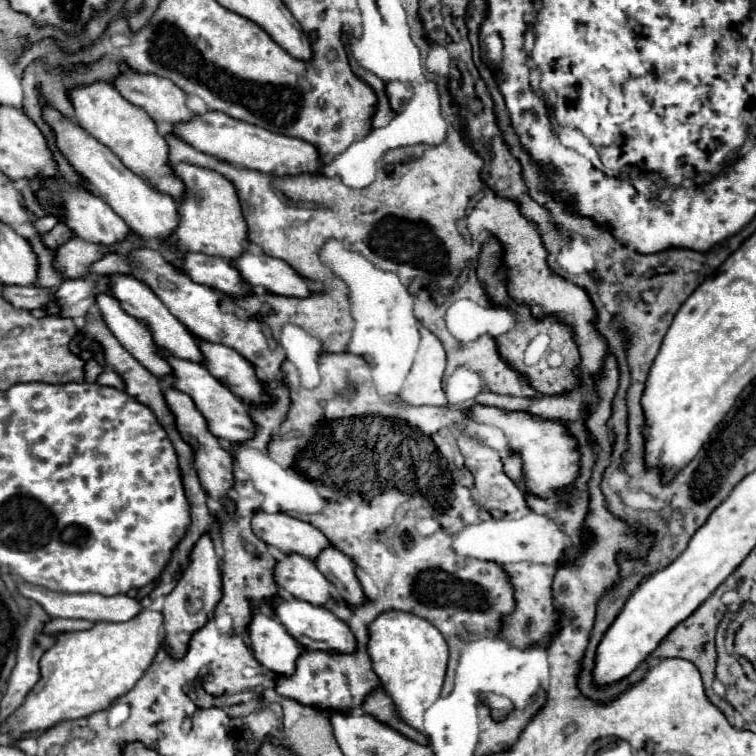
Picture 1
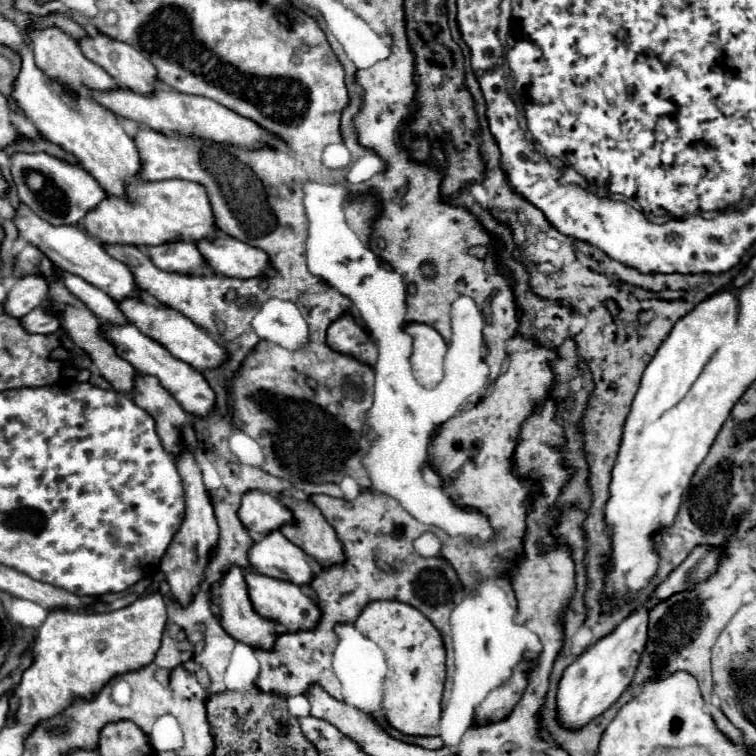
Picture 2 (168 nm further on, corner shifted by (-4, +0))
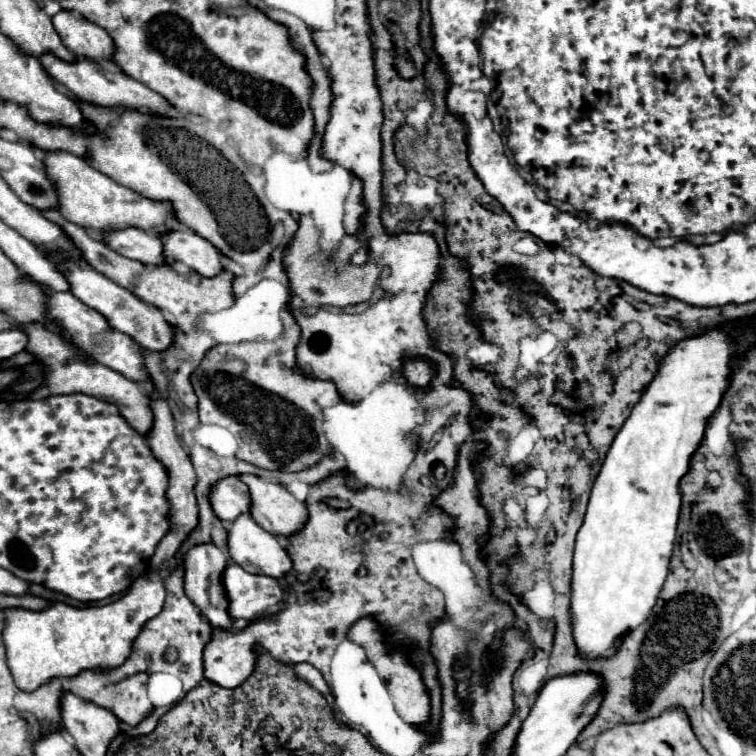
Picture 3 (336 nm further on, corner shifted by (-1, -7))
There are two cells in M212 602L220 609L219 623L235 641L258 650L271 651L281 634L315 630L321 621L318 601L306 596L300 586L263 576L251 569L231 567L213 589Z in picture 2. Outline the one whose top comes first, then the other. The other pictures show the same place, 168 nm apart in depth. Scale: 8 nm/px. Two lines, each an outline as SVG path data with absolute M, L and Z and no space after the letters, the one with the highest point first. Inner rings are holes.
M231 567L214 587L213 596L212 602L220 609L219 623L235 641L243 642L243 644L247 644L254 649L271 651L279 636L287 632L287 628L281 626L279 622L264 618L258 612L255 612L253 603L249 598L245 569Z
M251 569L245 570L245 580L253 608L264 618L279 622L281 626L287 628L288 632L311 631L319 625L321 621L320 603L306 596L297 584L263 576Z

